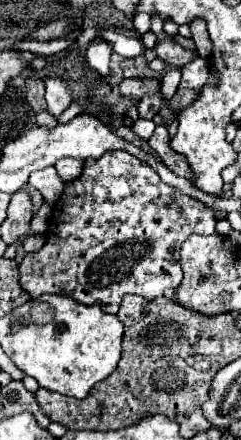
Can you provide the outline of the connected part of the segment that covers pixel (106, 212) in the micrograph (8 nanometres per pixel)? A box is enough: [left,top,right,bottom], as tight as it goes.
[18,151,214,315]

